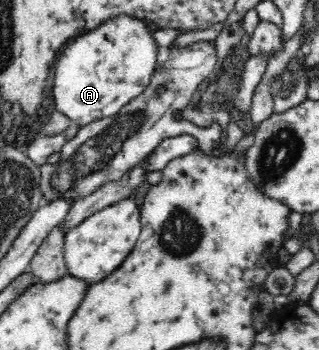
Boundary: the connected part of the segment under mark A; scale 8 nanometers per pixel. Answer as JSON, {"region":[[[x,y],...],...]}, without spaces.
{"region":[[[119,16],[97,29],[81,33],[69,47],[63,48],[55,63],[52,92],[56,109],[82,127],[116,116],[150,84],[157,49],[152,27],[136,17]]]}

